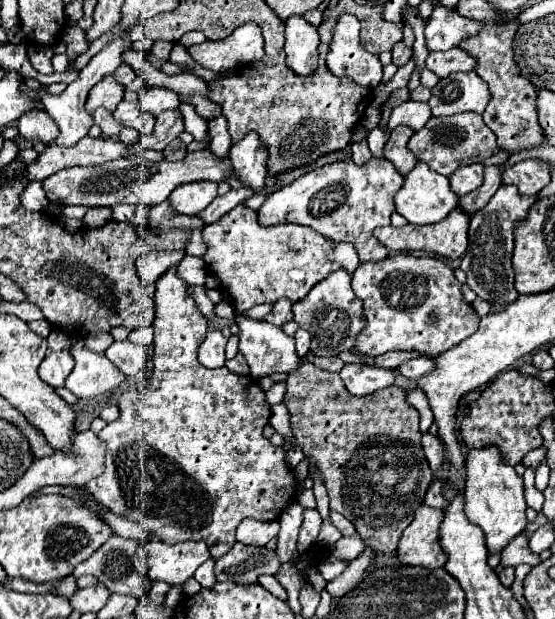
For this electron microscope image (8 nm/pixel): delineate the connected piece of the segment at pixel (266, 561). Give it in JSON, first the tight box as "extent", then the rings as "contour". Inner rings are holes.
{"extent":[214,544,282,584],"contour":[[[236,544],[224,558],[216,560],[214,572],[218,582],[234,584],[258,584],[260,574],[276,576],[282,562],[276,552],[266,548],[254,548],[246,544]]]}

